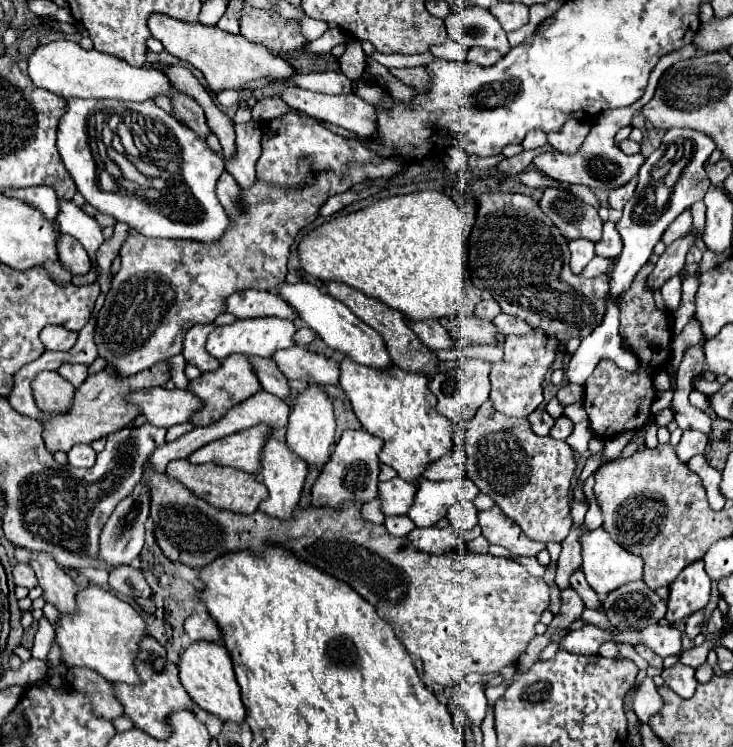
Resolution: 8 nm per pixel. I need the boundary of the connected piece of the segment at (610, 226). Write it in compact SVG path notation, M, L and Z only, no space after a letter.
M604 222L602 238L596 242L596 256L616 258L622 252L622 240L614 222Z

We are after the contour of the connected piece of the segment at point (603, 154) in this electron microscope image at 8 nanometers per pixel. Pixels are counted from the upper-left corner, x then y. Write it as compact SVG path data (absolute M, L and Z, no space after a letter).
M688 44L688 48L680 48L680 52L670 52L668 56L662 56L660 62L656 64L656 68L652 70L652 76L650 76L650 82L646 86L644 96L634 103L634 106L628 106L628 108L616 108L616 110L608 110L608 112L602 112L596 122L592 124L592 130L590 134L586 136L580 152L572 154L572 156L566 156L566 154L560 154L560 152L544 152L540 156L534 158L534 164L544 170L548 176L556 178L556 180L564 180L564 182L576 182L576 184L584 184L588 188L602 188L602 190L612 190L612 188L620 188L624 184L628 184L628 180L636 178L638 176L638 170L640 166L644 164L644 156L642 152L638 154L632 154L632 156L626 156L614 136L618 132L618 128L622 126L630 126L634 114L643 108L648 103L648 100L654 96L654 90L656 90L656 84L658 84L658 78L662 76L662 72L666 68L670 68L674 62L678 60L688 60L692 56L696 56L696 48L692 48L692 44Z

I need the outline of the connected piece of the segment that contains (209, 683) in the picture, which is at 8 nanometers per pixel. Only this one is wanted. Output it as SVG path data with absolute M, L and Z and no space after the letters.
M194 642L190 648L184 650L182 660L178 664L180 680L190 698L206 712L214 714L220 722L232 722L232 724L244 724L244 704L240 700L240 688L234 678L232 660L228 650L222 644L208 644L208 642Z

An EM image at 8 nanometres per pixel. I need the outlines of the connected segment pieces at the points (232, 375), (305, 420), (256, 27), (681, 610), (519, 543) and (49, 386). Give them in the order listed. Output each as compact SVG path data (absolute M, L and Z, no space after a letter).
M232 354L232 356L224 358L224 360L220 360L220 366L216 370L204 372L196 380L190 380L190 384L188 384L188 390L202 400L202 408L196 410L196 414L190 416L190 424L208 426L208 424L220 420L220 416L224 412L228 412L232 406L244 402L248 396L256 394L260 388L262 386L260 386L258 378L256 378L250 362L248 362L248 356Z
M306 384L302 392L296 396L294 406L292 406L288 432L286 432L288 448L296 452L308 466L324 466L330 458L334 430L336 430L336 418L334 418L332 398L324 392L322 384Z
M248 2L242 4L244 8L240 8L240 34L250 42L266 46L276 56L298 52L306 46L300 24L294 20L284 20L270 10L256 8Z
M702 560L688 564L688 568L684 568L670 584L666 620L672 624L702 610L710 598L710 582L712 580L704 570Z
M497 506L479 511L478 524L482 528L482 536L488 538L490 544L504 546L512 556L536 556L546 548L544 544L524 536L522 528L518 528L514 520L508 520L508 516L504 516Z
M38 372L32 380L32 392L38 408L44 414L58 414L68 410L74 396L74 386L58 372Z

